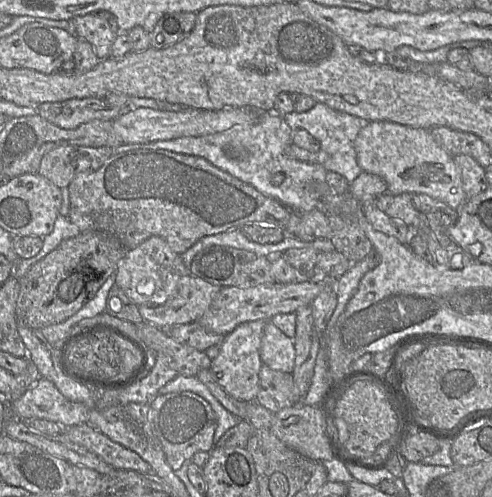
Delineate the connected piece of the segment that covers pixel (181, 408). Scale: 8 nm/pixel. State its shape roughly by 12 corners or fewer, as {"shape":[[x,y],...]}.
{"shape":[[189,391],[158,394],[149,421],[174,471],[214,448],[217,415]]}

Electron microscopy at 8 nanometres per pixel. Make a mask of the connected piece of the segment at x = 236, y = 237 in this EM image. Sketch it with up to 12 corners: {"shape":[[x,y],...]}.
{"shape":[[240,229],[206,236],[204,247],[219,245],[267,257],[308,248],[302,240],[284,238],[273,244],[249,240]]}

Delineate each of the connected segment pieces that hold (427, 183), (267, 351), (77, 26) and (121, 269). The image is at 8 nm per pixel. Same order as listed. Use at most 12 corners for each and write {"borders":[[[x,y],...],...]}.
{"borders":[[[366,122],[360,169],[389,194],[466,201],[453,156],[427,129]],[[271,321],[264,327],[260,358],[272,370],[292,373],[293,339]],[[86,14],[68,21],[100,60],[117,35],[105,19]],[[152,236],[127,250],[116,285],[138,306],[160,305],[191,274]]]}

